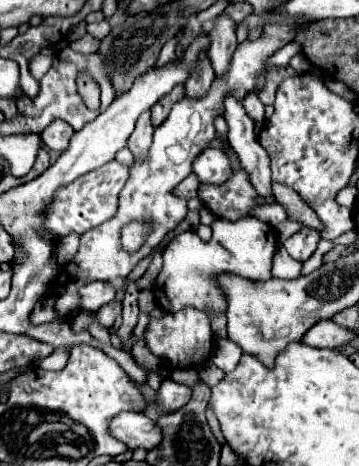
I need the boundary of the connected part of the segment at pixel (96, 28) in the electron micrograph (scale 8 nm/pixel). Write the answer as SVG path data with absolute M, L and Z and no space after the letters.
M104 19L104 21L98 21L98 23L90 23L90 25L86 25L86 31L88 31L90 35L94 35L96 39L102 39L102 37L108 35L110 25L108 25L108 21Z

